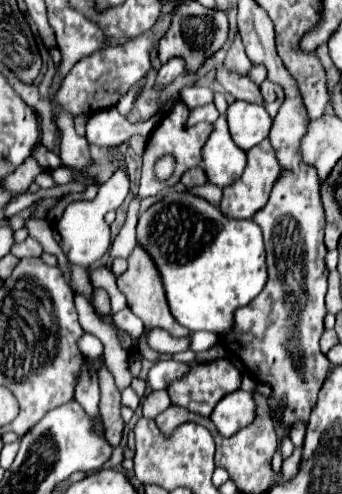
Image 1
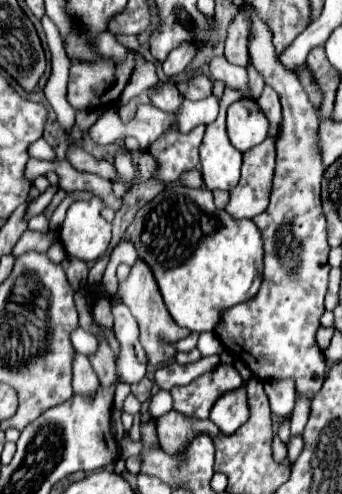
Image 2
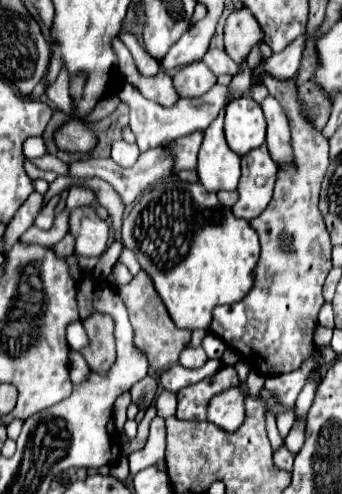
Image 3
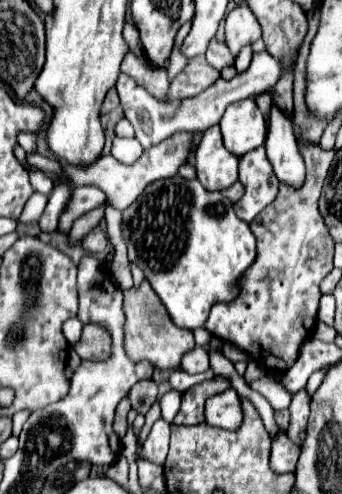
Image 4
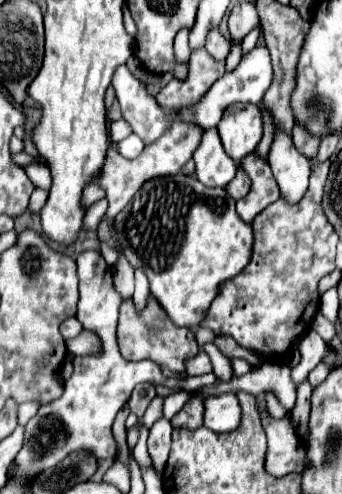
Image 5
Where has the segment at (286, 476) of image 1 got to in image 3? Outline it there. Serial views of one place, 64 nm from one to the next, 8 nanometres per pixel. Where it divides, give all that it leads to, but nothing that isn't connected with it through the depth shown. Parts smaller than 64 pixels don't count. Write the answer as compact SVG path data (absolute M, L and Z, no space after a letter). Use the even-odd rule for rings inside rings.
M300 418L294 422L290 434L284 438L284 444L290 448L290 452L298 452L304 444L304 428L306 428L306 418Z

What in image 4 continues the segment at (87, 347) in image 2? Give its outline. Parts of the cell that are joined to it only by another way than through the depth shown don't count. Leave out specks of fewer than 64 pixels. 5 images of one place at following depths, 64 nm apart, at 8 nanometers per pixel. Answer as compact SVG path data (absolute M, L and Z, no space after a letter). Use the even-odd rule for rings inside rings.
M70 318L64 322L62 326L62 332L64 332L64 338L70 342L70 344L76 344L82 336L82 322L78 318Z

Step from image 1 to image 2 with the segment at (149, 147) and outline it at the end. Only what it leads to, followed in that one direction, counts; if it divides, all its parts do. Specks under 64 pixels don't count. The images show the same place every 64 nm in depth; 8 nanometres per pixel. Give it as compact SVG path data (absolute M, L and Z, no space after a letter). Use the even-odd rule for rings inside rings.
M198 126L188 134L170 130L150 146L152 156L160 164L160 172L156 174L158 180L178 180L184 170L192 170L198 166L198 146L202 142L204 130L204 126Z

